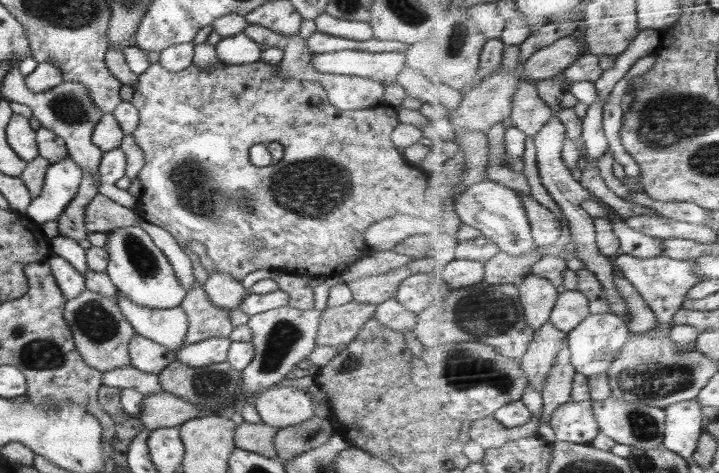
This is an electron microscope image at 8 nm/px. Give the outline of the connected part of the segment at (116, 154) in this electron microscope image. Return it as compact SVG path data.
M120 148L104 152L102 160L100 160L100 186L97 192L114 200L118 204L131 208L138 202L139 197L132 196L132 193L127 190L120 190L116 186L116 181L119 181L126 172L126 156Z

